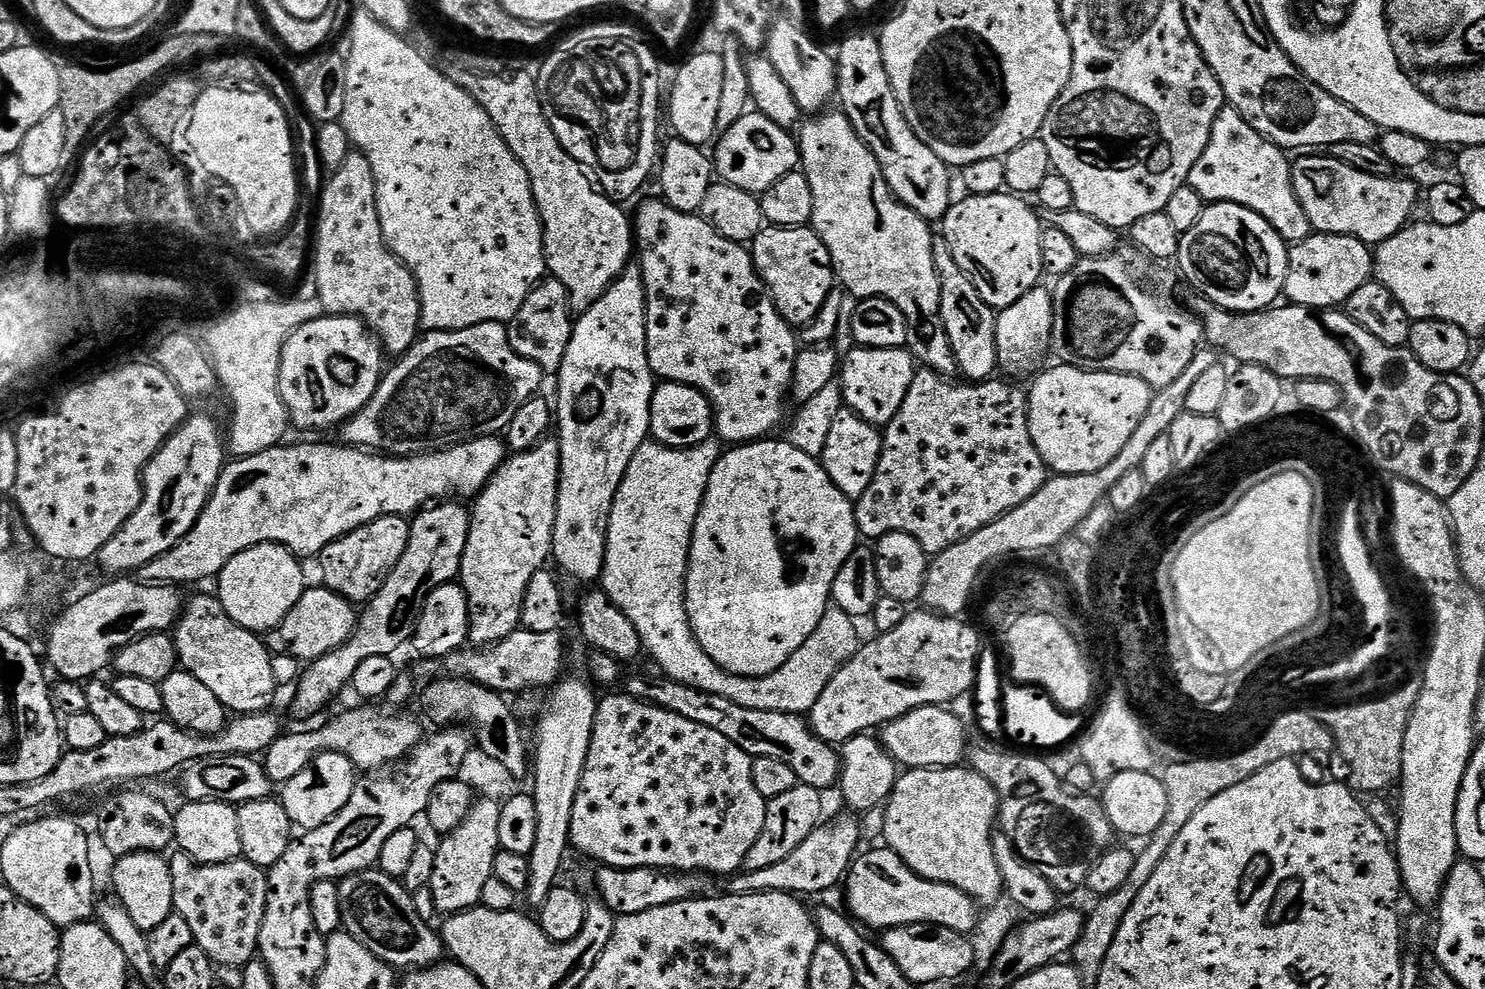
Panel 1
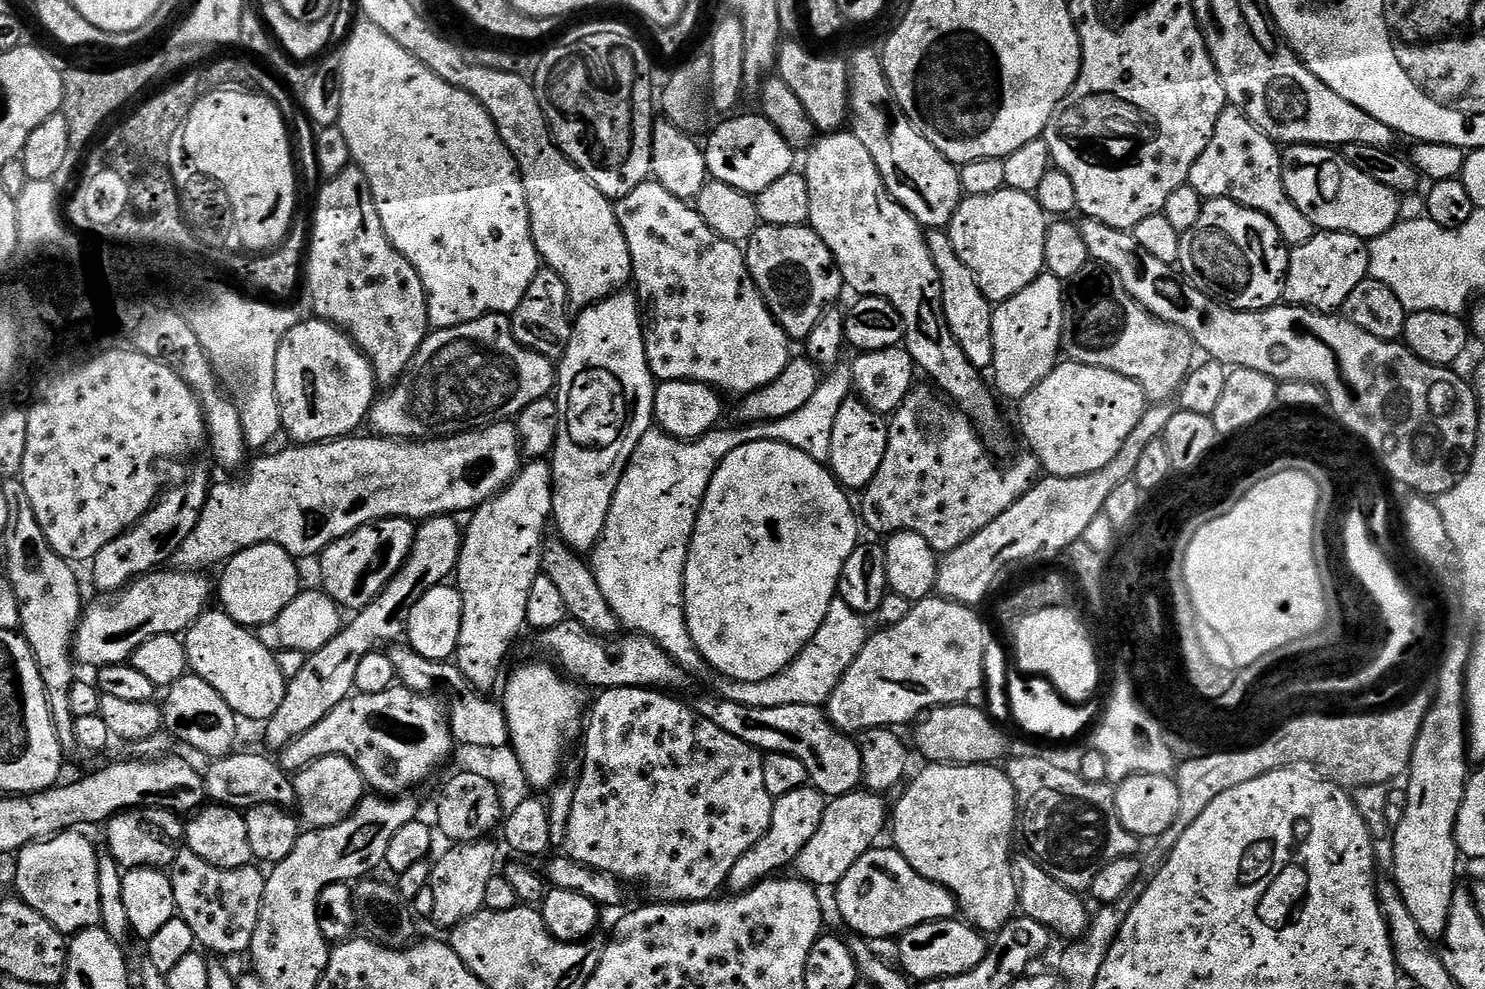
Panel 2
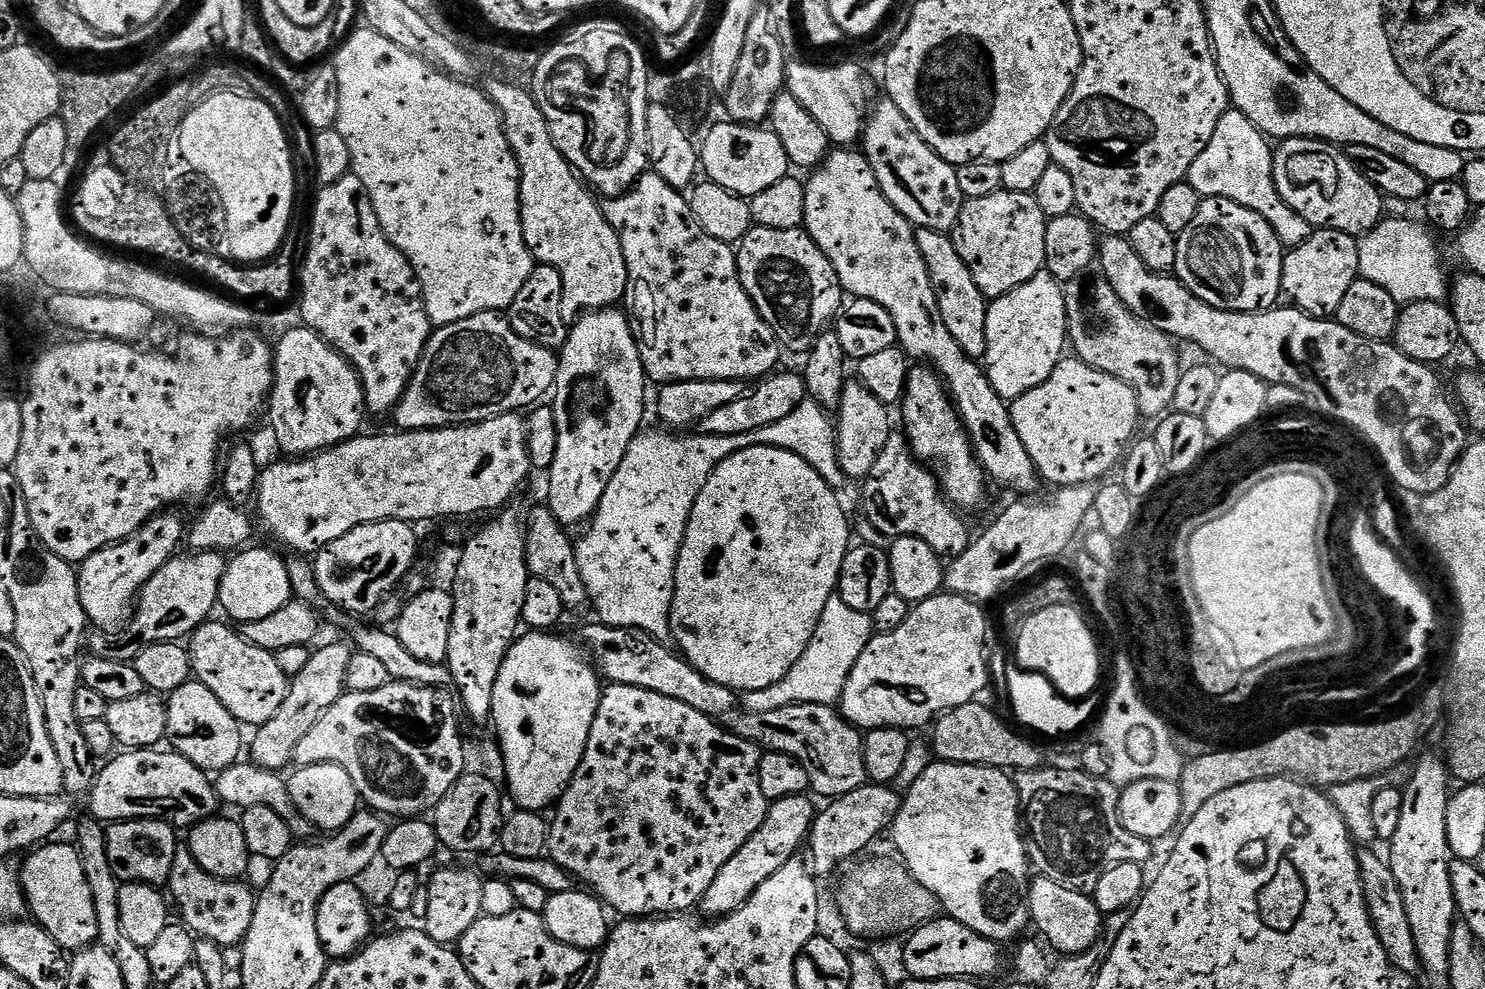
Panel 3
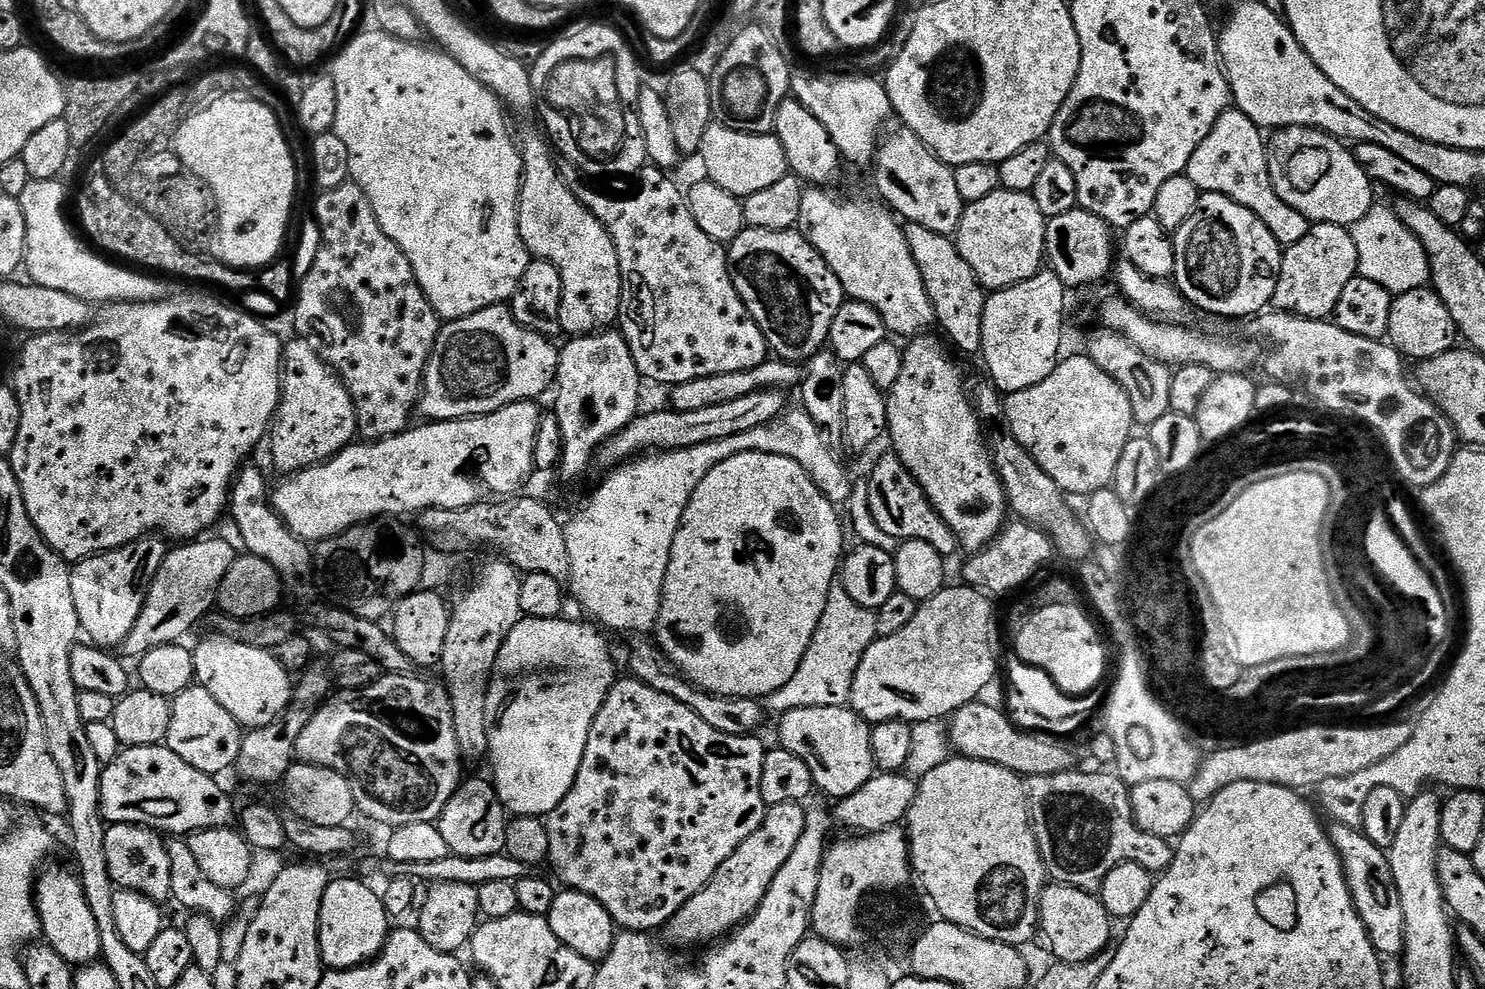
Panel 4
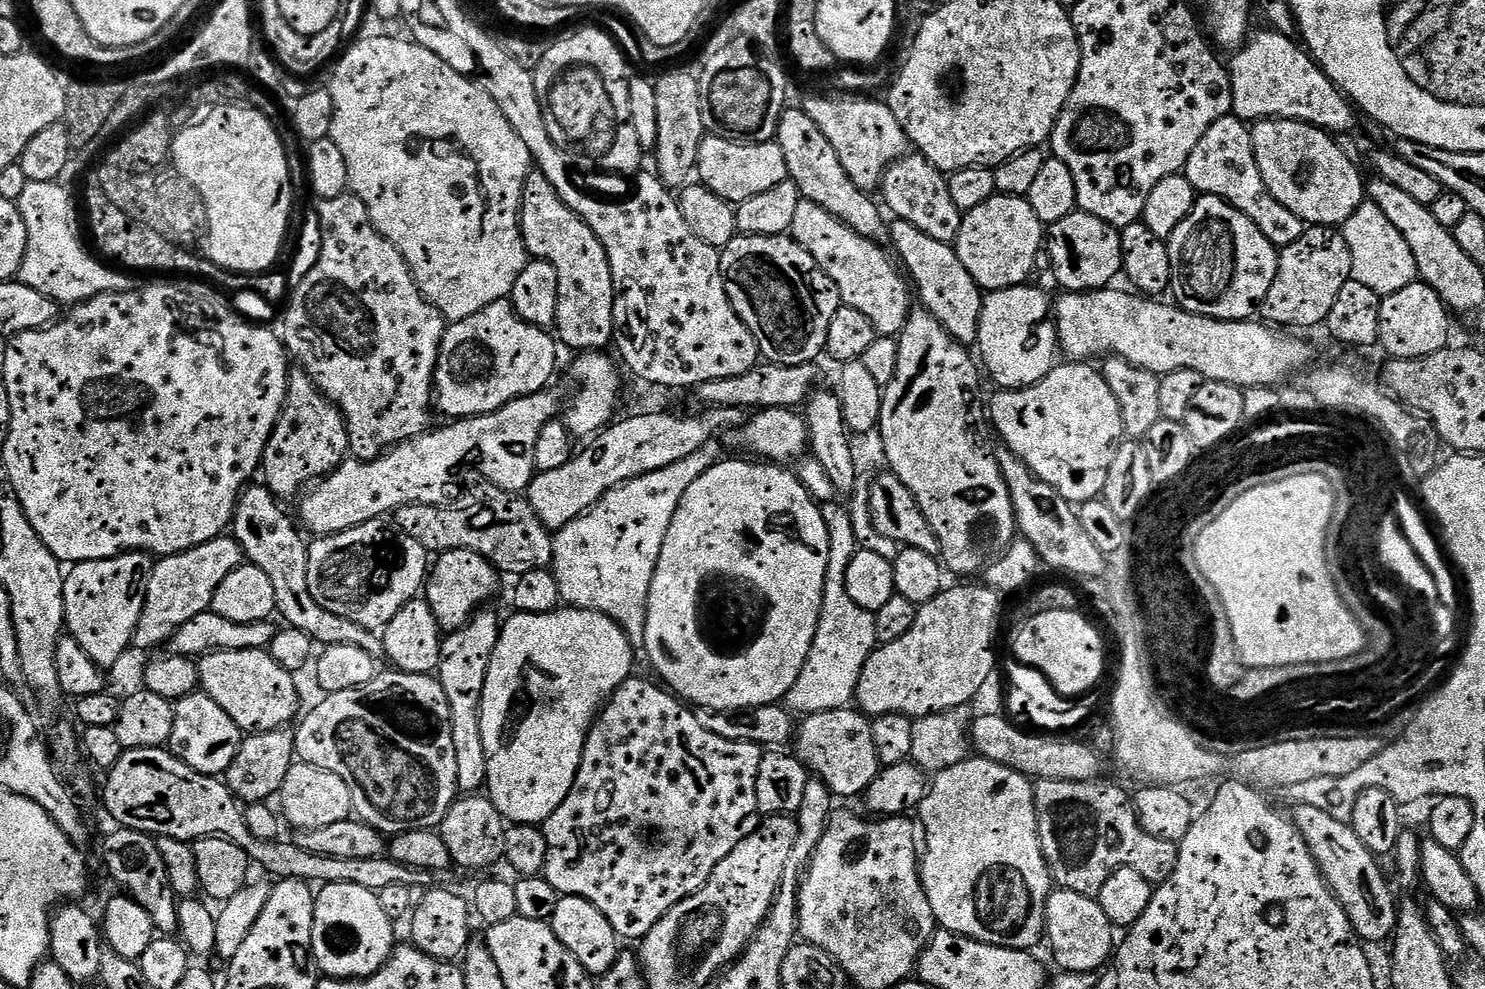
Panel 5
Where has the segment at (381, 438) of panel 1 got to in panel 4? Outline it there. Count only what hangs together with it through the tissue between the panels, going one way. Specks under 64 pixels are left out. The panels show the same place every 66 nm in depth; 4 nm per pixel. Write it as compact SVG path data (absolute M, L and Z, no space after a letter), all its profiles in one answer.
M507 303L495 304L486 310L478 310L474 314L470 314L461 320L449 320L441 327L436 345L432 348L432 353L428 359L428 365L424 368L424 383L420 385L420 399L418 401L419 415L424 415L423 419L428 422L438 420L468 420L471 416L489 416L498 410L502 410L511 404L517 404L523 400L533 402L539 401L540 395L547 388L551 389L556 383L556 372L560 369L560 353L557 345L549 337L540 336L537 332L526 330L518 321L512 317L512 309Z

